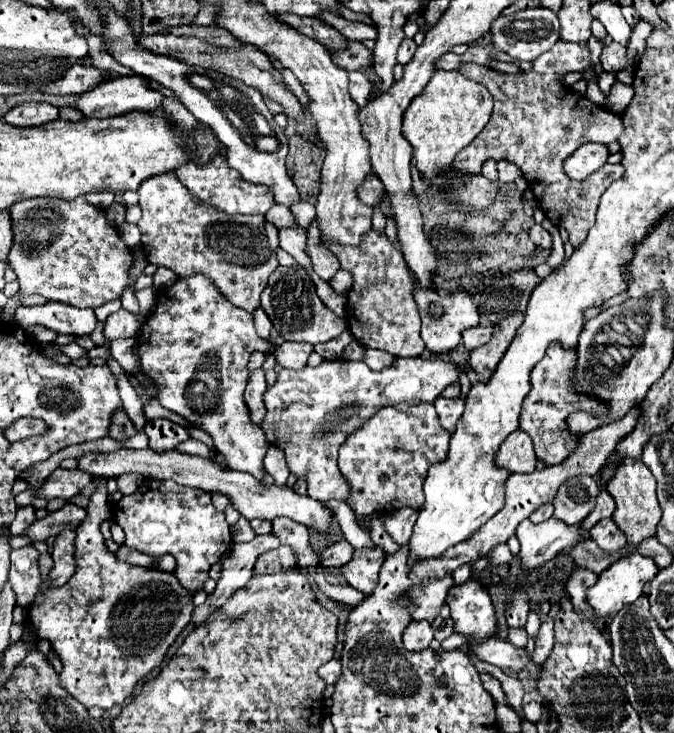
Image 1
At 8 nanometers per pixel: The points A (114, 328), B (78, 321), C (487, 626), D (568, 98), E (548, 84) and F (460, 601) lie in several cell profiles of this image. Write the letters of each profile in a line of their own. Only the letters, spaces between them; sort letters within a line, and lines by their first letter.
A
B
C F
D E

